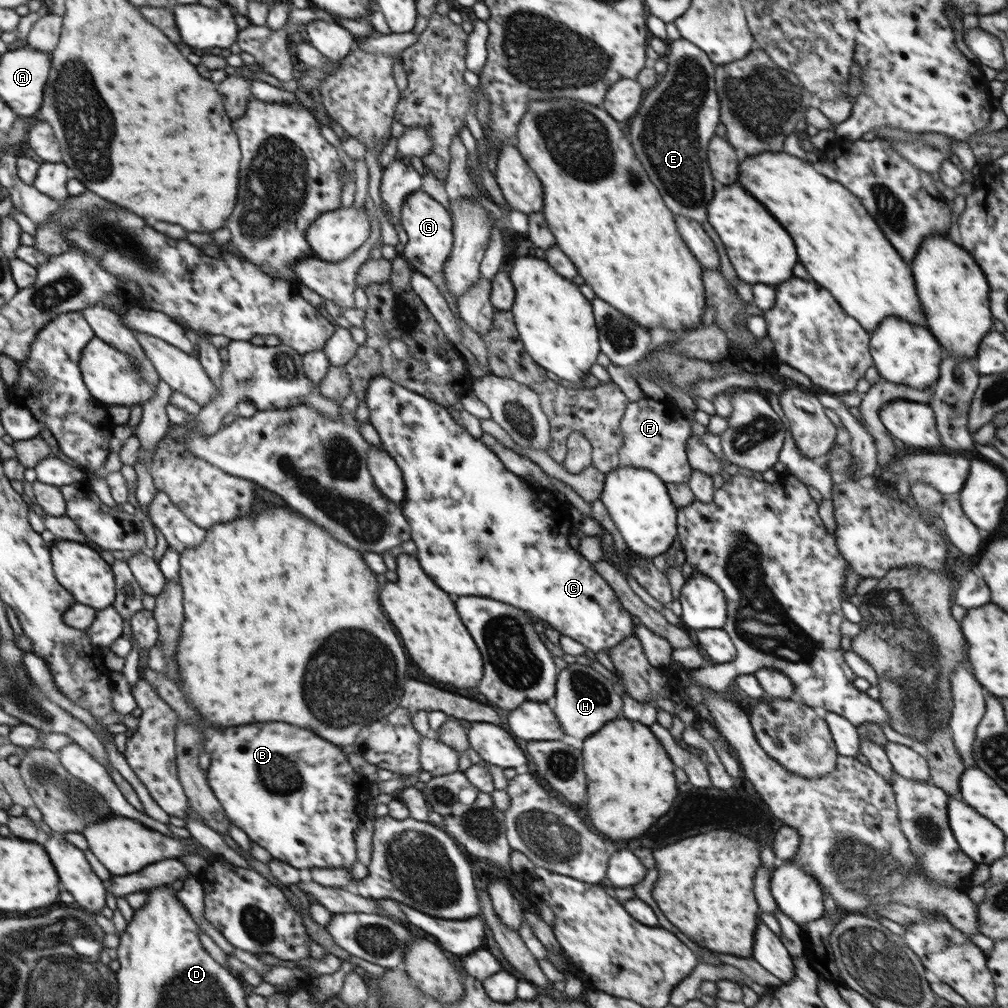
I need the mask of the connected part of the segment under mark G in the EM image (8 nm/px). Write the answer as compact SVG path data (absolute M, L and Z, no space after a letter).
M418 190L418 192L410 194L407 200L404 200L400 218L401 228L408 237L407 243L401 248L402 257L415 271L424 274L429 279L434 278L443 271L444 264L446 264L453 247L453 220L451 214L432 196Z

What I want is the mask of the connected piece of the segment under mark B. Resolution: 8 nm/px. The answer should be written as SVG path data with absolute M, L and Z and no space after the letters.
M246 724L230 726L224 732L209 727L203 733L202 753L210 754L211 762L206 770L207 781L234 826L244 830L273 858L298 870L353 867L358 857L355 832L365 818L365 779L353 771L342 748L292 724Z

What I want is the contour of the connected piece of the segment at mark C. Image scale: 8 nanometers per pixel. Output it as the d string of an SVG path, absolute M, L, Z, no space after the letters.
M375 376L369 381L369 387L367 388L365 397L368 409L370 409L369 422L377 430L379 439L383 444L383 449L392 456L403 472L405 497L400 505L403 515L406 517L411 528L412 542L416 544L417 555L415 557L419 560L422 570L424 570L444 592L456 594L456 596L470 596L470 594L472 594L472 596L486 596L510 604L512 607L532 614L532 616L539 618L544 621L544 623L547 622L552 628L560 632L561 635L576 640L576 642L596 654L599 654L600 651L610 650L622 642L622 640L634 635L635 625L632 620L632 615L622 608L621 602L618 600L614 589L606 582L603 576L600 576L594 563L589 562L579 553L578 549L572 548L568 543L568 538L570 538L573 532L573 524L569 511L560 510L558 514L550 512L550 516L548 516L546 512L537 511L534 504L538 502L539 489L529 485L523 477L519 477L506 469L502 461L500 461L500 458L490 447L486 447L480 438L478 439L470 435L463 425L458 425L447 412L447 408L436 403L434 399L420 396L420 393L412 392L410 389L404 388L401 384L396 384L396 382L385 376Z

